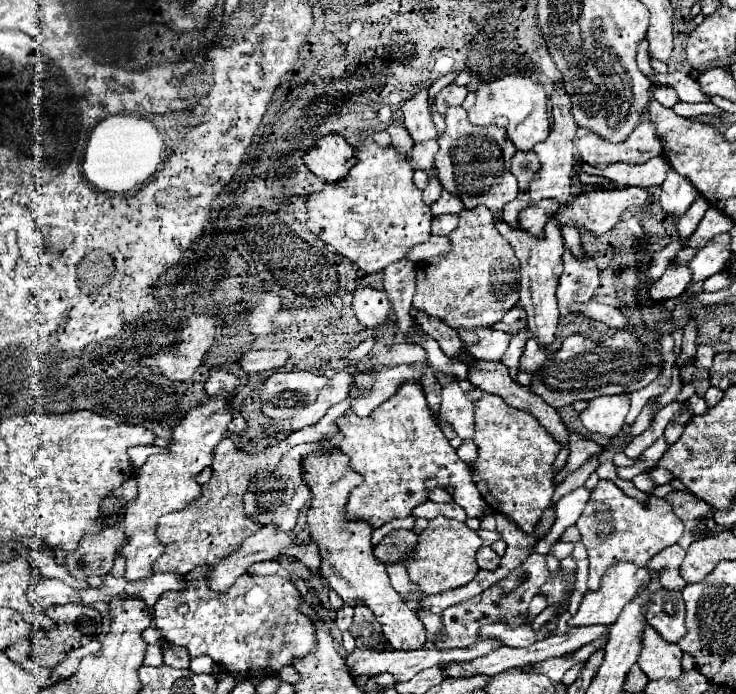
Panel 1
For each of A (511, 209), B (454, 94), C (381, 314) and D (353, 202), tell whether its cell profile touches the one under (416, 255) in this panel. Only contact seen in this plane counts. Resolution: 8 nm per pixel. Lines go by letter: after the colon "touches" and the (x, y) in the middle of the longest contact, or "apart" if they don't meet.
A: apart
B: apart
C: apart
D: touches (416, 245)

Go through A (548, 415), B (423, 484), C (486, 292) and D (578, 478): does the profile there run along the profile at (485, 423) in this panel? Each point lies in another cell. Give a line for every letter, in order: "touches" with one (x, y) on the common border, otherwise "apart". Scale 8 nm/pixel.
A: touches (527, 411)
B: touches (479, 491)
C: apart
D: touches (553, 493)

